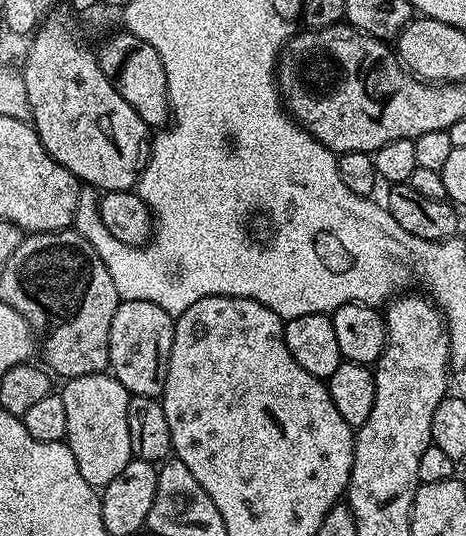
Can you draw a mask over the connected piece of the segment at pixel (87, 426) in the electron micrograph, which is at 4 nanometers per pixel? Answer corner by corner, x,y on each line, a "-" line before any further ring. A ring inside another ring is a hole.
109,372
71,378
62,386
65,387
60,387
59,393
67,412
65,442
75,456
75,464
79,464
83,480
95,488
104,488
133,458
131,432
127,428
130,392

